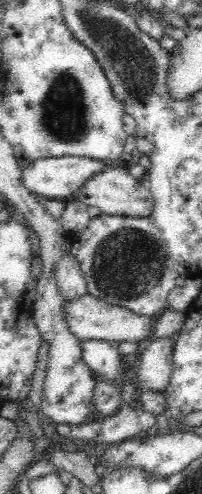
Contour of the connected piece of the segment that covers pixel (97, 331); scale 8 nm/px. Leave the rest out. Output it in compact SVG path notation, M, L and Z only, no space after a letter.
M88 292L81 298L64 301L63 308L67 326L79 340L110 340L138 344L139 341L152 337L155 331L155 318L136 315L129 309L106 303Z

